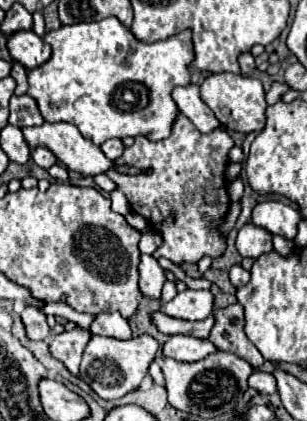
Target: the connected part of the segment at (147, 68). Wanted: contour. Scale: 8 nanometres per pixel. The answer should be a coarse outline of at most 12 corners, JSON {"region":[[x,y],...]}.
{"region":[[119,19],[45,33],[27,73],[45,121],[163,139],[191,79],[189,31]]}

